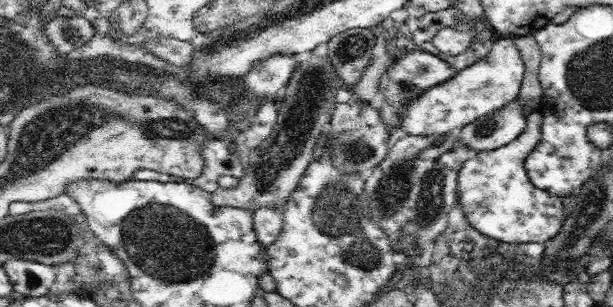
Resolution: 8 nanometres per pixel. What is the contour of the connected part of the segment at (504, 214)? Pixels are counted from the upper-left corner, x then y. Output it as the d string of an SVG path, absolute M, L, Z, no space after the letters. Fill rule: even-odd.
M539 110L532 112L529 114L529 121L524 132L521 132L519 137L503 147L489 151L478 151L472 158L463 162L460 172L458 172L457 198L462 205L462 214L467 220L470 220L469 224L472 224L476 230L480 230L482 234L492 236L502 242L520 244L520 242L548 243L560 232L566 218L561 196L534 187L524 168L524 161L527 159L528 153L534 150L539 143L543 119L544 116Z

